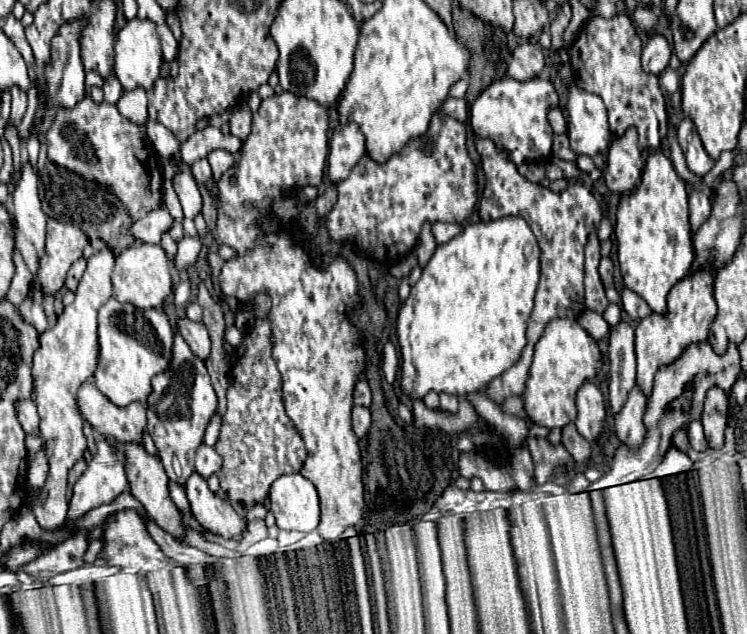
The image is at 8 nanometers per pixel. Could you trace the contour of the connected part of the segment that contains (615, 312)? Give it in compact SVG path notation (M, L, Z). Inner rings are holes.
M609 304L609 308L605 310L603 318L605 318L605 322L609 322L609 328L615 328L615 326L619 324L619 320L621 320L621 310L619 310L619 306L617 306L617 304Z

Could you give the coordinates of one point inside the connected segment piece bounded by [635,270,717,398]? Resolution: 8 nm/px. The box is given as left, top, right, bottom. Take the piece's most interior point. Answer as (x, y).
(660, 339)

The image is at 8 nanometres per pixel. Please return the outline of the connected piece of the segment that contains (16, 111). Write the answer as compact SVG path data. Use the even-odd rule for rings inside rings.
M11 88L11 114L9 114L9 124L19 126L25 110L27 110L27 94L21 88Z

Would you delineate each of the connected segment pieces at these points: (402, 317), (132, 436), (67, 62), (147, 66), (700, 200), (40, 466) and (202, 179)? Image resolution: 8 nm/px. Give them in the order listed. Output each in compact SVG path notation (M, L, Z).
M519 216L477 222L437 246L421 278L397 312L397 342L401 348L401 390L411 400L423 400L431 390L463 396L483 390L493 378L509 370L521 356L527 338L527 318L539 282L539 246L529 224Z
M85 382L77 392L77 406L81 406L81 416L99 436L117 442L141 442L147 426L145 404L131 402L129 406L119 408L103 396L93 382Z
M81 20L69 22L65 26L61 26L59 34L53 38L53 58L51 58L51 64L45 68L45 74L43 74L43 80L45 80L45 86L47 86L47 114L43 116L43 122L39 124L41 134L45 134L47 128L51 126L55 110L59 106L73 108L85 96L85 70L83 70L83 64L81 64L81 58L79 58L81 28L83 28Z
M139 18L129 20L119 30L117 40L115 40L115 68L113 68L113 72L115 72L117 80L121 82L123 90L133 90L137 86L141 86L145 90L151 90L155 80L159 78L161 64L163 64L161 44L159 44L155 24L149 22L149 20L139 20Z
M691 192L689 194L689 222L691 232L697 232L699 226L709 218L711 214L711 198L705 192Z
M37 452L35 458L29 458L29 474L27 474L27 480L29 480L29 486L35 488L35 490L41 490L45 480L47 480L47 458L45 458L45 452Z
M207 158L193 162L193 164L189 166L189 170L191 170L191 174L193 174L193 178L195 178L197 184L207 186L207 182L209 182L209 178L211 178L211 166L209 166Z

